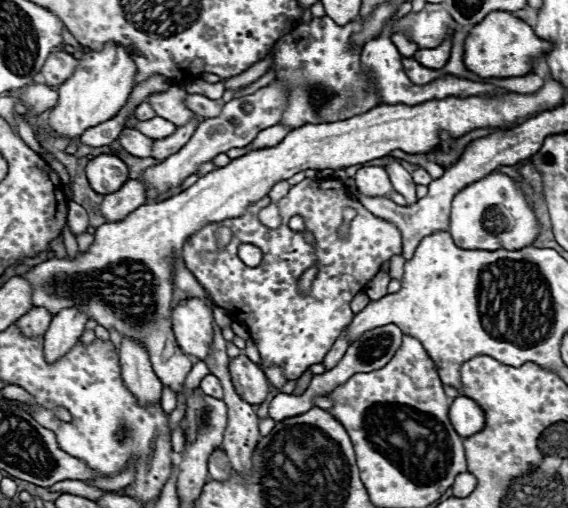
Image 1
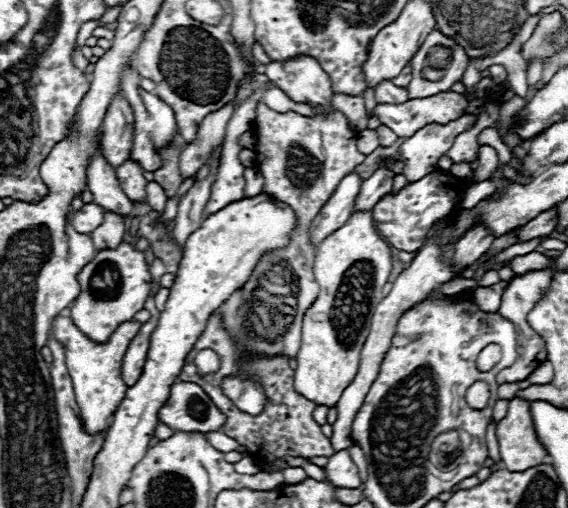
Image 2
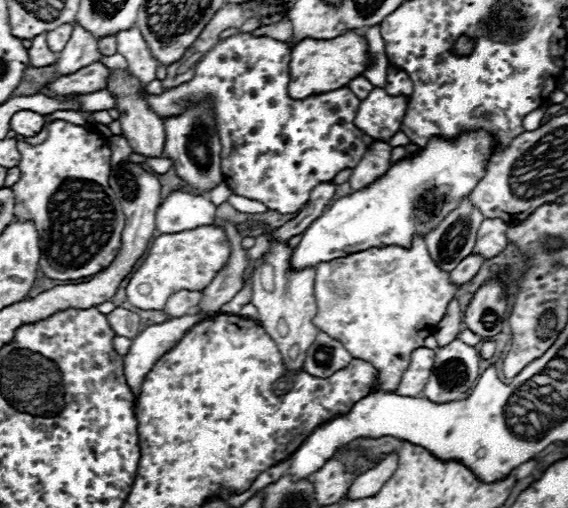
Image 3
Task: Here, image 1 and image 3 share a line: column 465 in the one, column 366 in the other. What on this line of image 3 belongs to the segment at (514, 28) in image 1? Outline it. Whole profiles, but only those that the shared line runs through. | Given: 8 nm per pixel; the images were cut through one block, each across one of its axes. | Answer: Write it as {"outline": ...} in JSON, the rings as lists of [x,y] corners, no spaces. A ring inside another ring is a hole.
{"outline":[[[346,32],[332,40],[306,38],[300,44],[292,46],[292,56],[290,56],[290,64],[288,64],[292,80],[288,84],[288,94],[294,100],[304,100],[308,96],[316,96],[322,92],[342,88],[348,84],[348,80],[360,76],[368,62],[370,62],[368,44],[362,36],[358,36],[354,32]]]}

